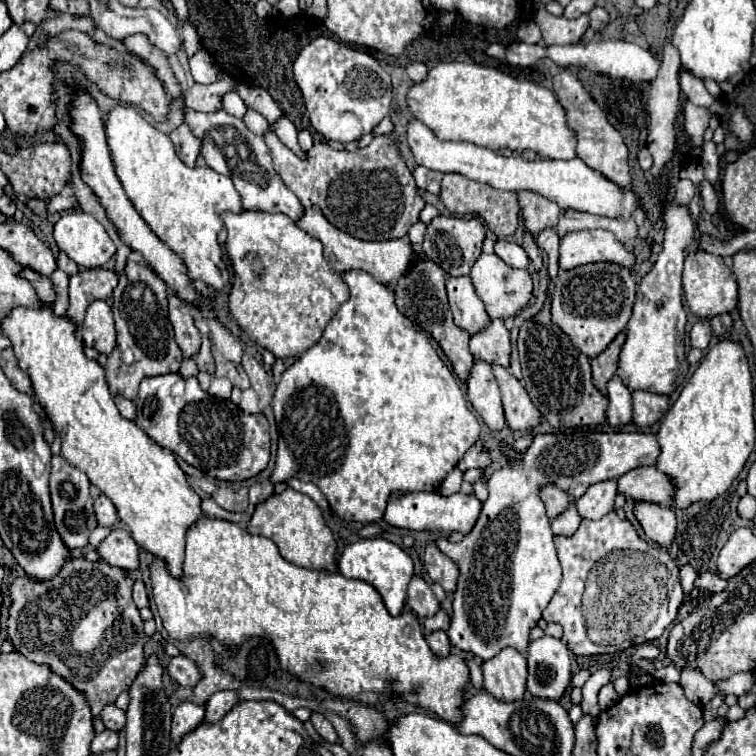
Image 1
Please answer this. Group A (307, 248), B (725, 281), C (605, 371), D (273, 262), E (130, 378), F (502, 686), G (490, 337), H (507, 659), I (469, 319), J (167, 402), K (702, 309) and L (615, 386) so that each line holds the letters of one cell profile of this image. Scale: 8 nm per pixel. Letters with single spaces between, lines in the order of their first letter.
A D
B K
C
E
F H
G
I
J
L

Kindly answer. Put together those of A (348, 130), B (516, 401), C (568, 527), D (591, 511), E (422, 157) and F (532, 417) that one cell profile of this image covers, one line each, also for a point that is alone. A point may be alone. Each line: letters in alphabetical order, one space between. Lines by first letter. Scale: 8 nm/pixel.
A
B F
C
D
E

